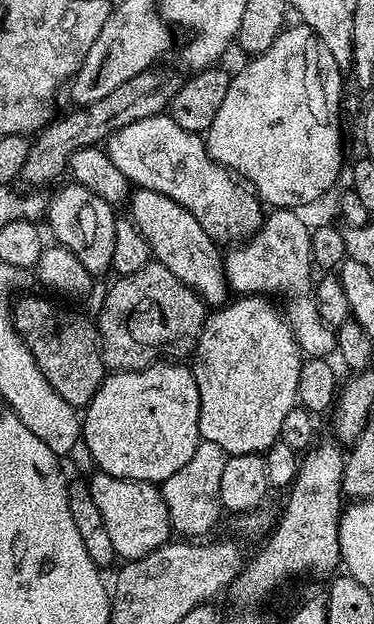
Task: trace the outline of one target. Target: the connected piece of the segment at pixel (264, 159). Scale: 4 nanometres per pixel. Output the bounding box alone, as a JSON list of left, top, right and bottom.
[204,25,343,208]

